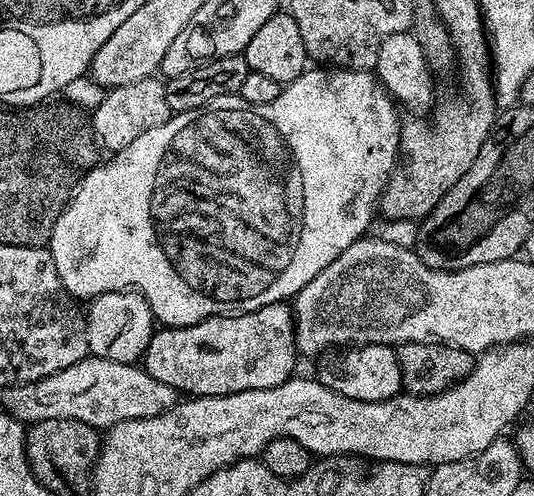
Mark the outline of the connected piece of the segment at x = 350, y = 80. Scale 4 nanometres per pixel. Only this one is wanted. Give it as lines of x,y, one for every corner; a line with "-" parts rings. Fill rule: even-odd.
307,69
295,81
284,84
279,97
268,105
251,105
251,101
243,101
240,94
234,93
215,97
211,102
190,111
170,114
166,123
155,125
155,129
147,129
147,133
139,133
131,145
109,157
106,163
98,162
84,172
61,216
55,221
47,244
58,275
73,298
91,301
103,293
132,289
144,295
158,324
186,327
212,315
254,311
263,305
292,300
315,276
323,273
323,269
327,269
327,265
331,265
331,261
335,261
343,249
362,238
375,218
381,194
401,150
402,120
397,119
399,107
373,71
317,70
321,71

